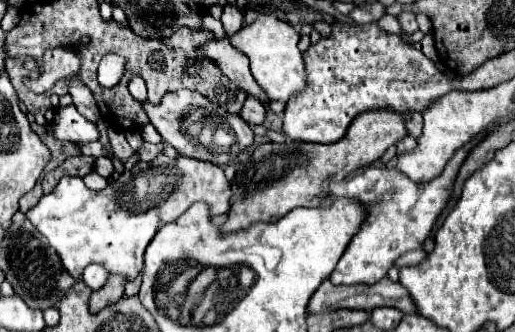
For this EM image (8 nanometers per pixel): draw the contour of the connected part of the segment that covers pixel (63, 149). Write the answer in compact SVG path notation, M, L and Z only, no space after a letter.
M33 124L33 130L39 134L41 140L45 140L43 144L45 144L45 146L51 150L51 154L53 154L51 162L45 166L45 172L51 172L53 168L57 168L59 164L63 164L63 162L65 162L67 158L71 158L71 156L81 156L81 150L79 150L79 146L77 146L75 142L57 140L49 128L39 126L39 124Z

